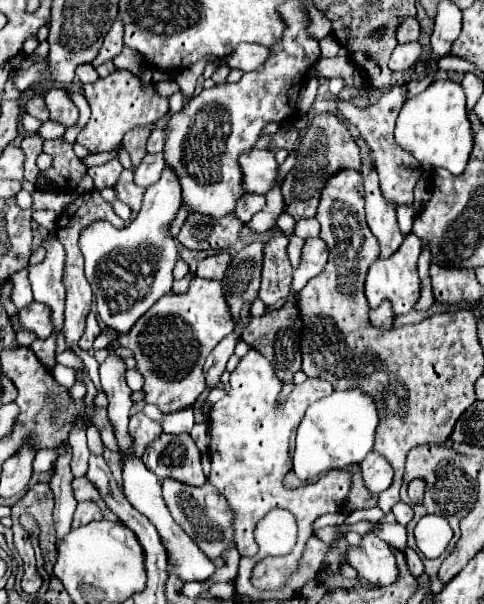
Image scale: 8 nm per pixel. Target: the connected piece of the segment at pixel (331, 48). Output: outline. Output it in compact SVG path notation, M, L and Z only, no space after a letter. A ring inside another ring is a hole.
M333 34L326 36L319 41L319 47L322 57L334 57L338 54L341 45L337 42Z

